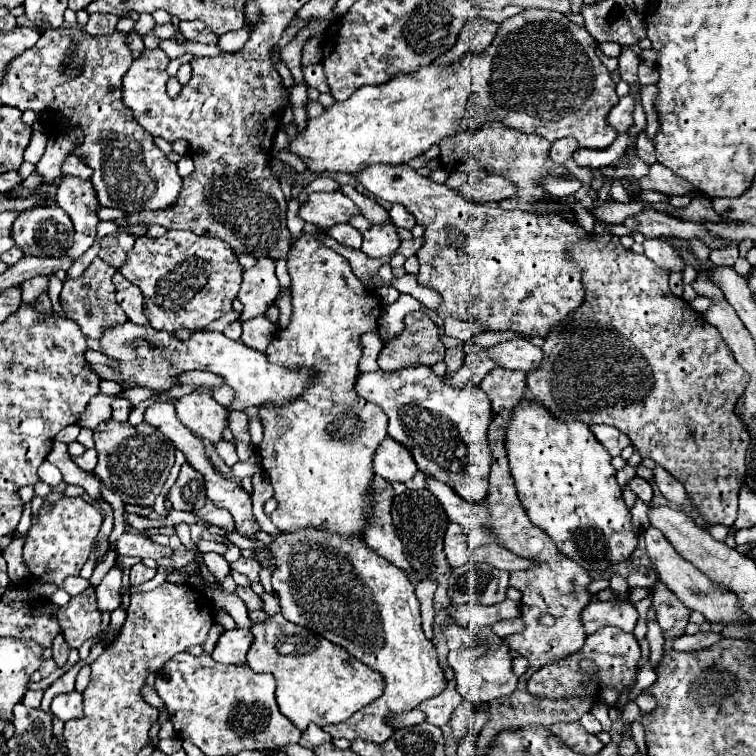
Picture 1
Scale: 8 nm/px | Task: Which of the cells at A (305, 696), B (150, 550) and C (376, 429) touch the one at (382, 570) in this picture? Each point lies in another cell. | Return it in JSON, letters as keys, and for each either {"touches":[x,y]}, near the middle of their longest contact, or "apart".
{"A":{"touches":[349,654]},"B":"apart","C":{"touches":[322,530]}}

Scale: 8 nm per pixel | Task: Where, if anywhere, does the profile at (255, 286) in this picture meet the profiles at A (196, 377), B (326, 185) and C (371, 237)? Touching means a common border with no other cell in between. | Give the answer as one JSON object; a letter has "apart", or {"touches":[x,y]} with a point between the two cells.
{"A":"apart","B":"apart","C":"apart"}

